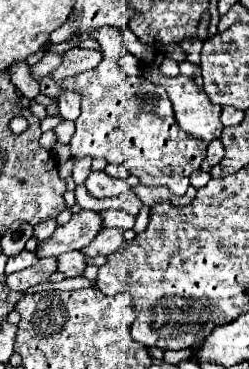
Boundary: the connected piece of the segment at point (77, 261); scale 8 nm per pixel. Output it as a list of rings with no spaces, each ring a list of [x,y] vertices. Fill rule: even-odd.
[[[70,251],[64,253],[62,257],[58,257],[58,271],[62,271],[66,277],[76,277],[82,275],[86,261],[84,261],[84,253],[82,251]]]

